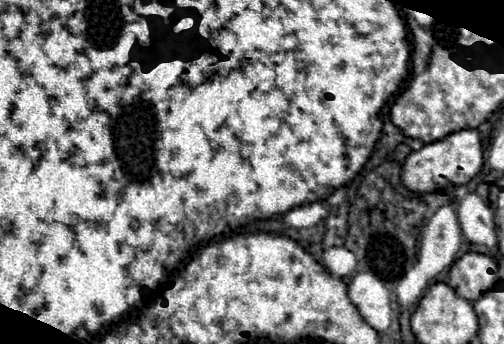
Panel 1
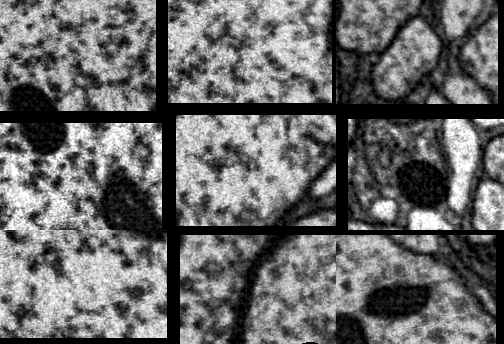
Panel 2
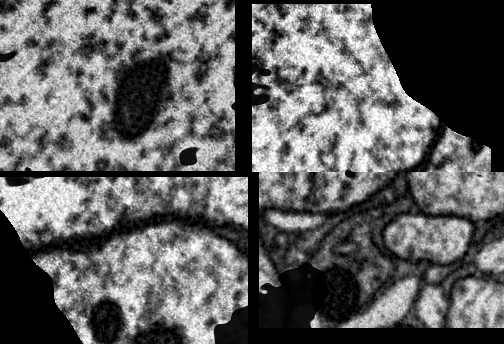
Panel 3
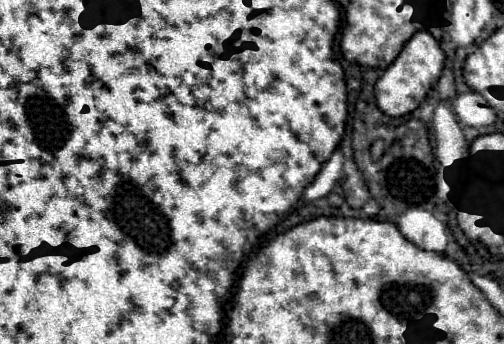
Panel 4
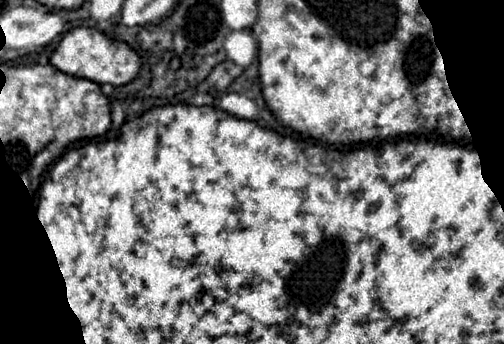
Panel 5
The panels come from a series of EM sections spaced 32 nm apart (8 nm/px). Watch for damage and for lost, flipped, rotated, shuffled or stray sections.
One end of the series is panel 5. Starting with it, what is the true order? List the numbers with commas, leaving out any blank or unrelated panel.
5, 1, 2, 3, 4

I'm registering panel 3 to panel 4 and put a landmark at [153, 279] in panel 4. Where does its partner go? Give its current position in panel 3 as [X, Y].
[91, 145]

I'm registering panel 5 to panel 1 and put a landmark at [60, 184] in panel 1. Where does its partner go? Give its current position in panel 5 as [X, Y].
[409, 284]

